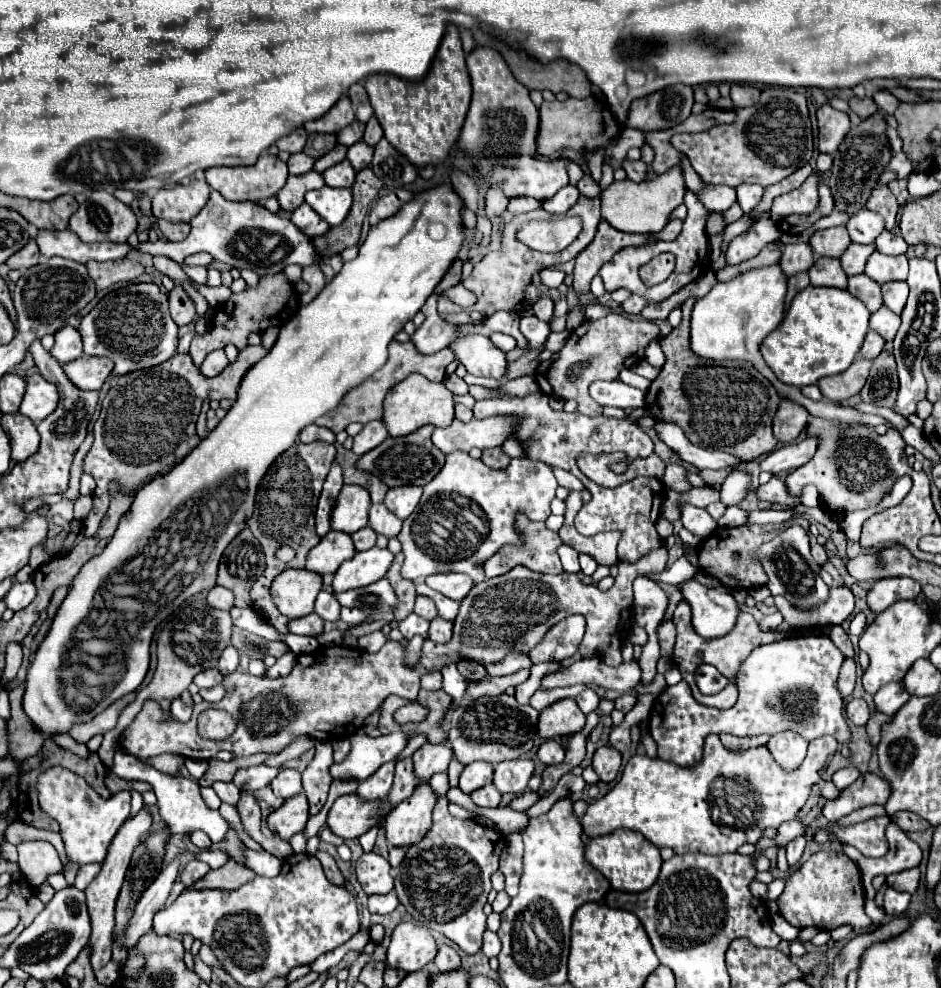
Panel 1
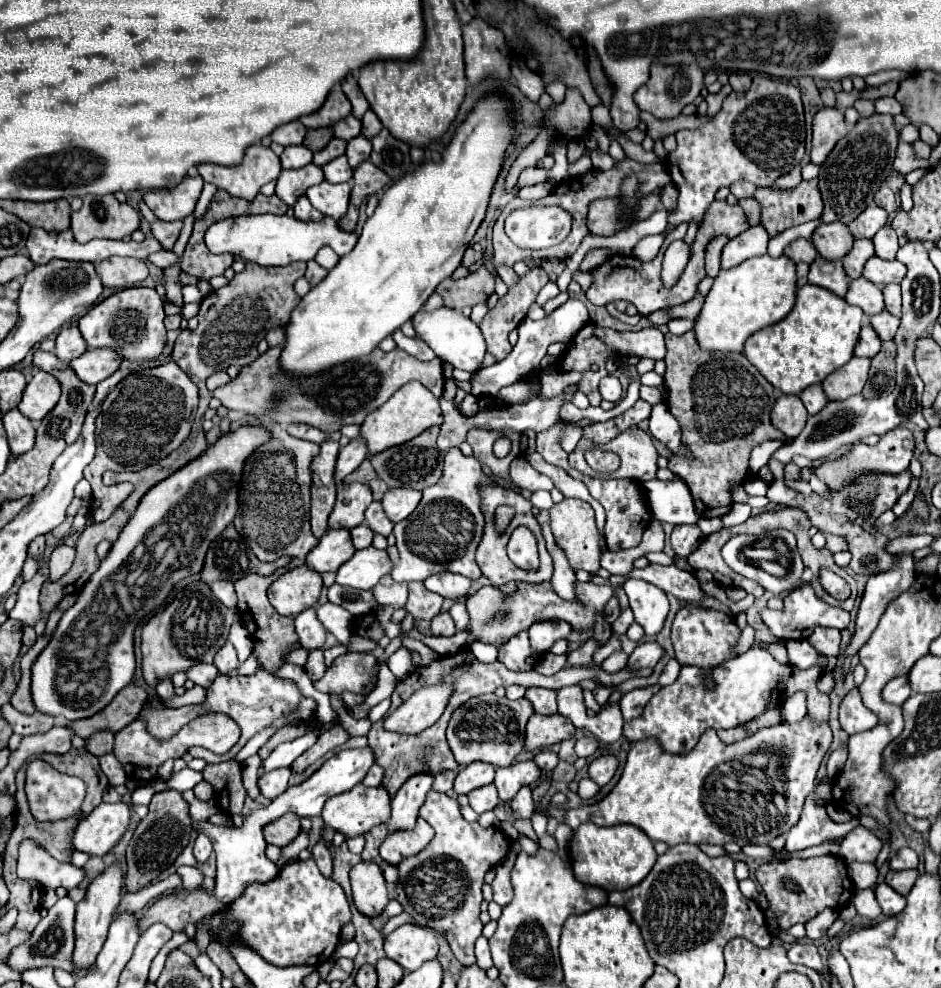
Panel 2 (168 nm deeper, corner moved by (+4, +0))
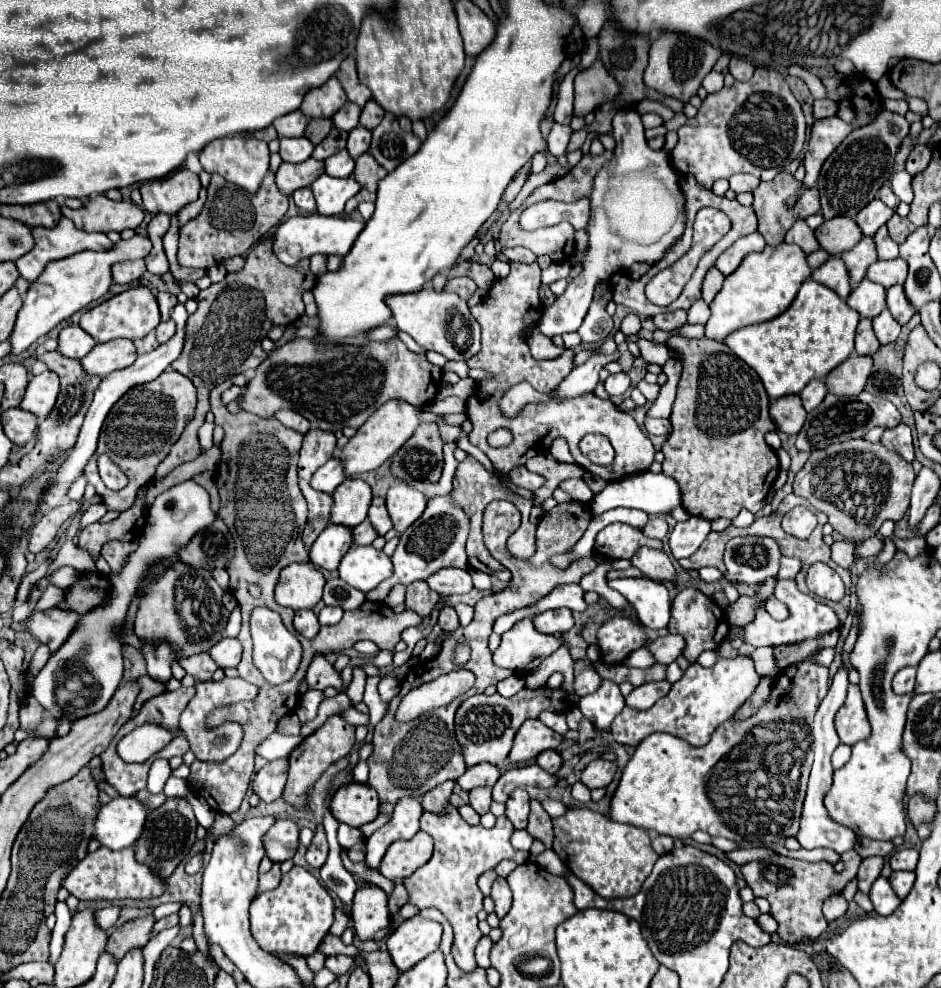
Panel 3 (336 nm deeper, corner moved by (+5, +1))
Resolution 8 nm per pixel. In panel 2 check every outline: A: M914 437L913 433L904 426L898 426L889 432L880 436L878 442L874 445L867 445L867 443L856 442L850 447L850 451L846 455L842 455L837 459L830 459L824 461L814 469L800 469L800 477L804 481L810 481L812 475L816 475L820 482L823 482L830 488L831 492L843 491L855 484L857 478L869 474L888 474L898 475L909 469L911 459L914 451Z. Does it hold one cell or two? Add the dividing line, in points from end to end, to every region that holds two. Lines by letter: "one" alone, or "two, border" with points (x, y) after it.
A: one

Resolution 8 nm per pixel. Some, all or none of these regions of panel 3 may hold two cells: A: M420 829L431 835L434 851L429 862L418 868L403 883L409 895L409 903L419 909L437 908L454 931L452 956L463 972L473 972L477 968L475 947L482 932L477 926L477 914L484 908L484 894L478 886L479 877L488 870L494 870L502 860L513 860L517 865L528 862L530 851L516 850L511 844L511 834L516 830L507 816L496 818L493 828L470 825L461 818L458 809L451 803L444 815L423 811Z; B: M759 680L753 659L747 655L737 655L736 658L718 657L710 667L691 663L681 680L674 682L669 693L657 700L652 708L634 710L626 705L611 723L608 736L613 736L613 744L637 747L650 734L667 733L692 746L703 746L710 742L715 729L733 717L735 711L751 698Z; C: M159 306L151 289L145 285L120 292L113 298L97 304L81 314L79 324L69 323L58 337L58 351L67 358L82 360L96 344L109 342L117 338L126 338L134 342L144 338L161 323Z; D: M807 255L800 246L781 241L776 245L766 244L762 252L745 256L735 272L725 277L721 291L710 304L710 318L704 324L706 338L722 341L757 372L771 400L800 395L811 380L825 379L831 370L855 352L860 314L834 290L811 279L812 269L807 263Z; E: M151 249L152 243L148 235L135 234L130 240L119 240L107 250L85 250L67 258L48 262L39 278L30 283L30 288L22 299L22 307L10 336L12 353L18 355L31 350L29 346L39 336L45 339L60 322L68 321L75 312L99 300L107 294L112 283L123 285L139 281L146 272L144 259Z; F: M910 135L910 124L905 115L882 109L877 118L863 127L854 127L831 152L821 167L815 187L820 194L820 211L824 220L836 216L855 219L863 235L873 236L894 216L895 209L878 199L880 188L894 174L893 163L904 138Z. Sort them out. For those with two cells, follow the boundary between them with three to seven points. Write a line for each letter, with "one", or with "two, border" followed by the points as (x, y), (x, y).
A: one
B: one
C: two, border (79, 323), (88, 333), (98, 342)
D: two, border (810, 277), (800, 286), (790, 304), (781, 313), (767, 321), (739, 327), (721, 340)
E: two, border (143, 259), (118, 261), (111, 268), (113, 282)
F: two, border (876, 199), (867, 203), (853, 218)

